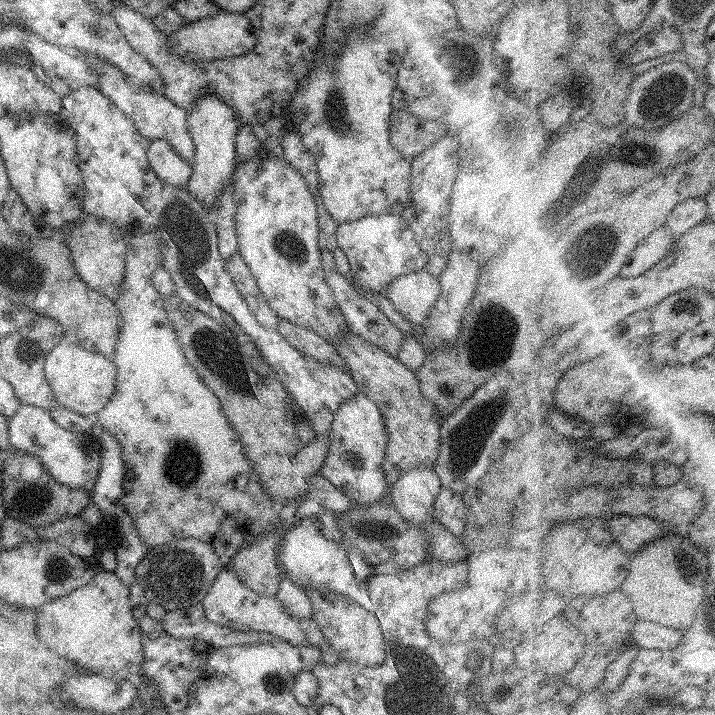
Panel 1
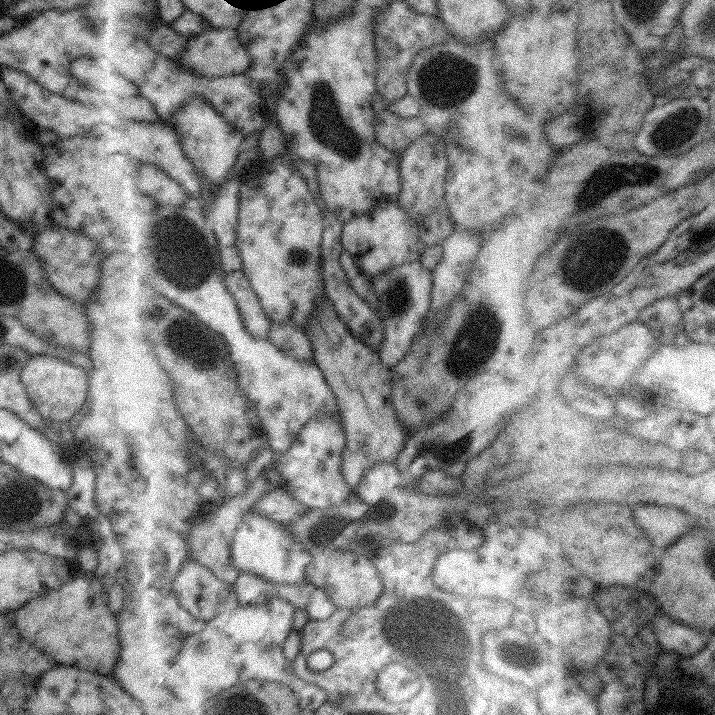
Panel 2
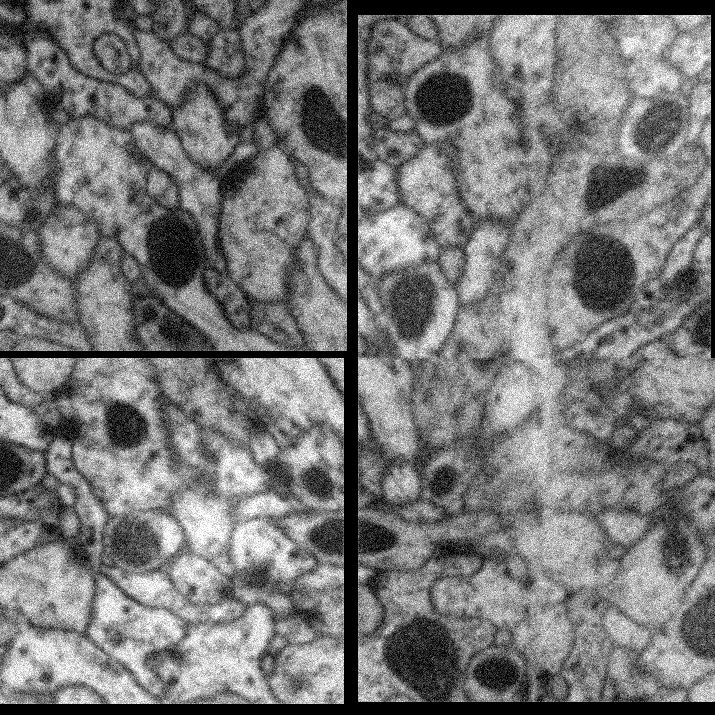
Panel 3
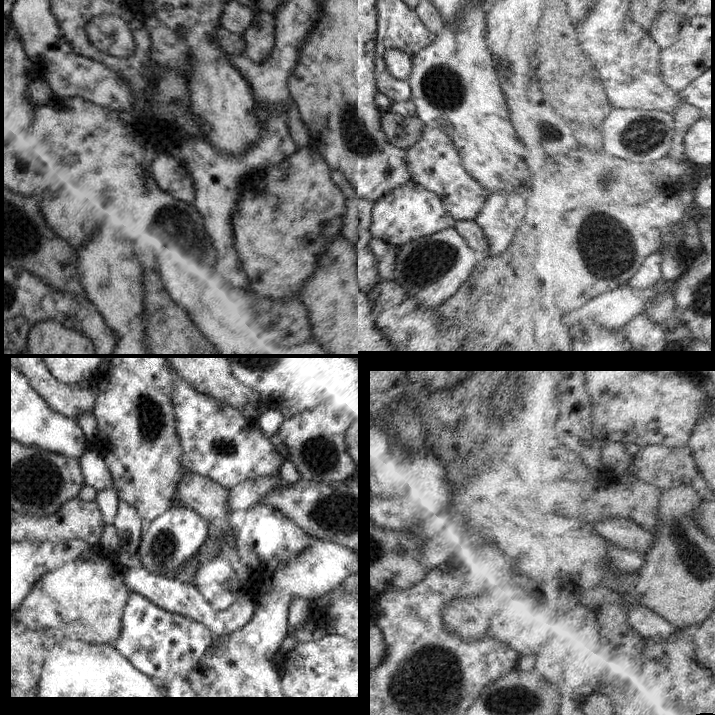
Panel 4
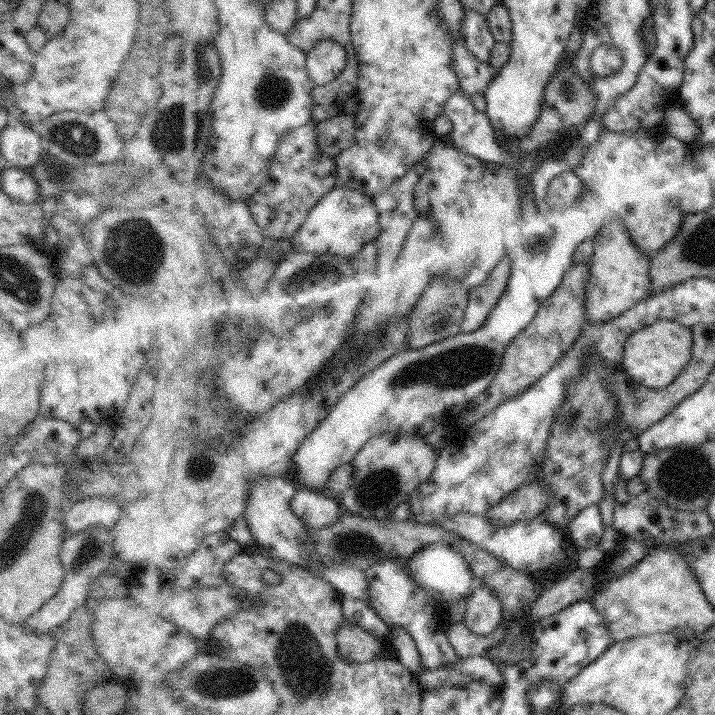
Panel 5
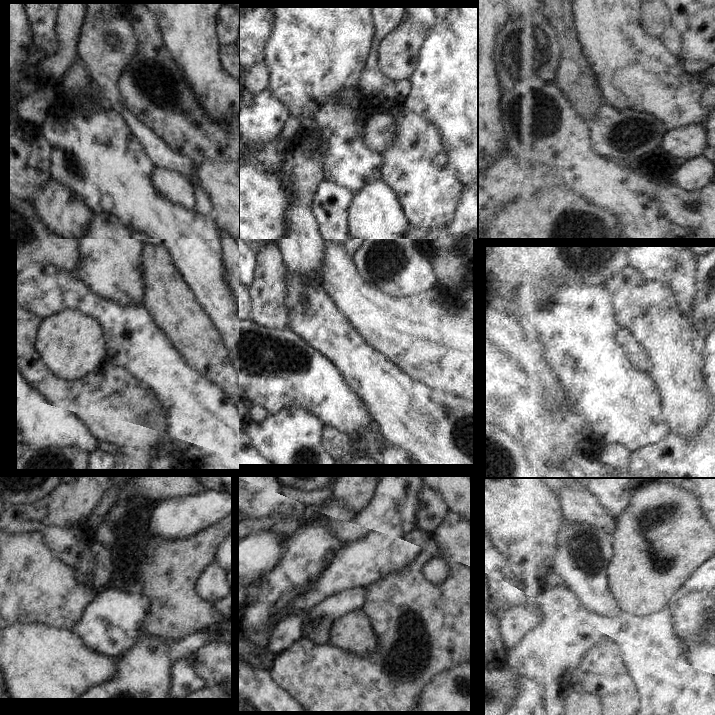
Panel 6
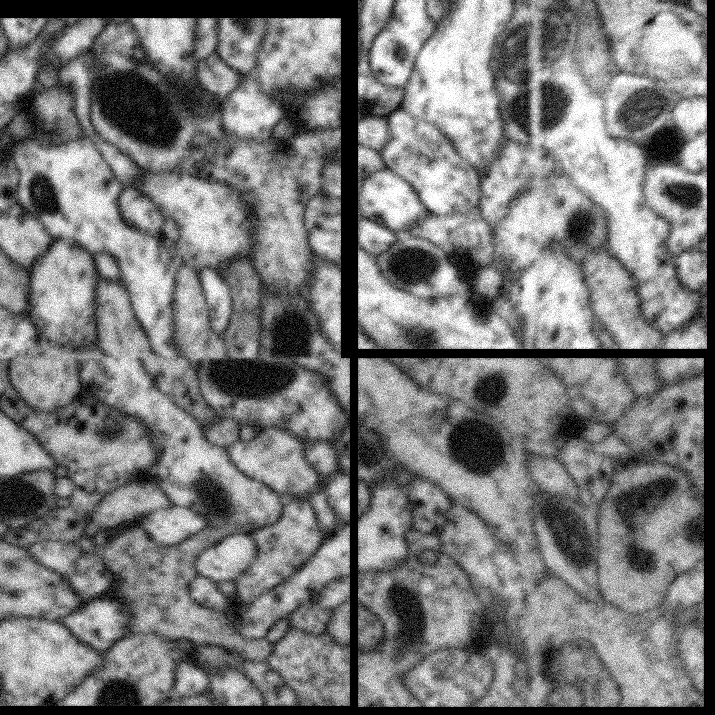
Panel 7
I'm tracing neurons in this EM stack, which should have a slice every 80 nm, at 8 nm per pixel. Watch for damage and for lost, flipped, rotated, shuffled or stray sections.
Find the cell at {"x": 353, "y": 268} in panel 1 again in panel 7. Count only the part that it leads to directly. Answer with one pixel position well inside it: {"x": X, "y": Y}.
{"x": 389, "y": 201}

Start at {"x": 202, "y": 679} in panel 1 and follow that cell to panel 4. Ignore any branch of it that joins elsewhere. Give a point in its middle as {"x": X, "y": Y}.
{"x": 240, "y": 667}

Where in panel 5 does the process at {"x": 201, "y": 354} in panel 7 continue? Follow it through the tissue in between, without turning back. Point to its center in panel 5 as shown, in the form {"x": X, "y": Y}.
{"x": 481, "y": 299}

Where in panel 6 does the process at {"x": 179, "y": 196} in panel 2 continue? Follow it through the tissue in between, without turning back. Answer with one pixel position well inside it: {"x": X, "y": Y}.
{"x": 176, "y": 188}

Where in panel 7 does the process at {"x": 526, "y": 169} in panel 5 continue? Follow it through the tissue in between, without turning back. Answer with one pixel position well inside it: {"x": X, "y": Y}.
{"x": 247, "y": 112}

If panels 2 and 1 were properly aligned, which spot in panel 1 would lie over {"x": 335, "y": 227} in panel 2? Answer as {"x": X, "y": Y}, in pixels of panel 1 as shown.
{"x": 330, "y": 223}

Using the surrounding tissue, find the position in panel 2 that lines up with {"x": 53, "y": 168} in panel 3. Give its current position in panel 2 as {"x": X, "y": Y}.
{"x": 35, "y": 189}

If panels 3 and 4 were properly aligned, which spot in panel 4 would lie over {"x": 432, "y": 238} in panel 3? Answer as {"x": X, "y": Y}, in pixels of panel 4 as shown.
{"x": 450, "y": 215}

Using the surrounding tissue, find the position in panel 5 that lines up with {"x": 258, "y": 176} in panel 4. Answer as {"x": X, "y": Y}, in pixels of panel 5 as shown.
{"x": 485, "y": 169}

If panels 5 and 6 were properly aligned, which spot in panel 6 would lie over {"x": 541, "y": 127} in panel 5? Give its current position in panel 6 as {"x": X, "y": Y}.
{"x": 188, "y": 123}

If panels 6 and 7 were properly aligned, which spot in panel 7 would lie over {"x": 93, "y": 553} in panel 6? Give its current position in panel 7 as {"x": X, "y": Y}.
{"x": 90, "y": 564}

